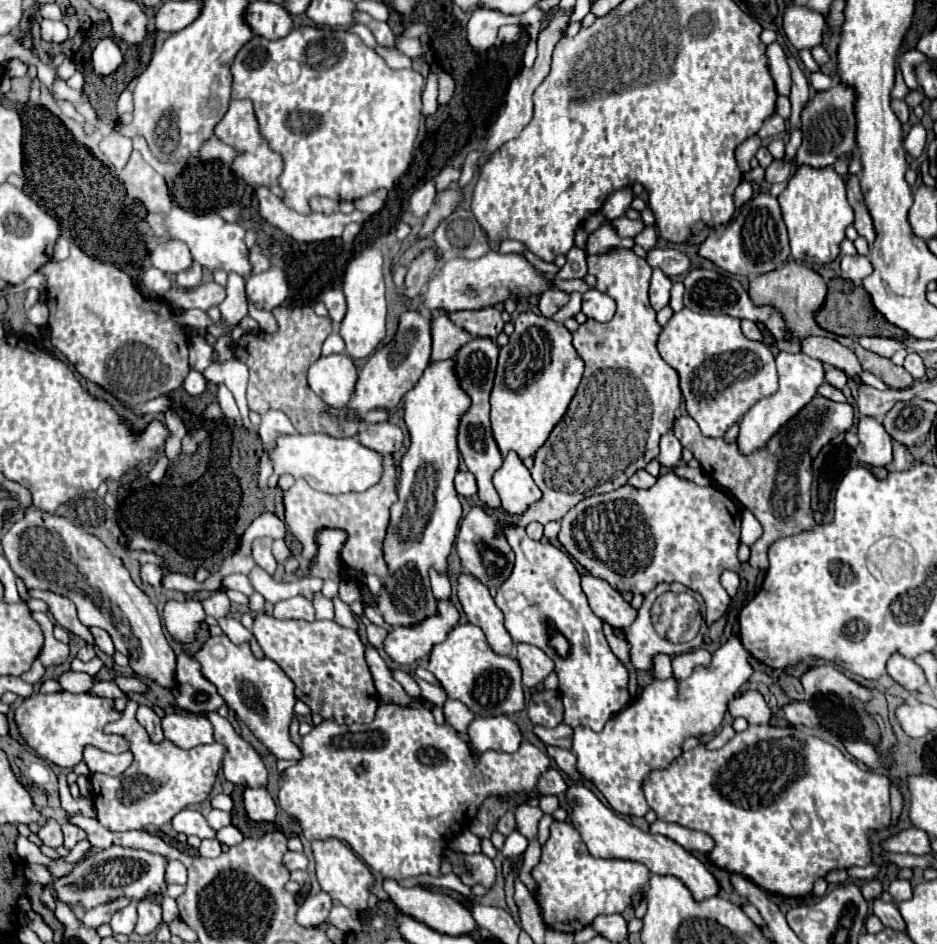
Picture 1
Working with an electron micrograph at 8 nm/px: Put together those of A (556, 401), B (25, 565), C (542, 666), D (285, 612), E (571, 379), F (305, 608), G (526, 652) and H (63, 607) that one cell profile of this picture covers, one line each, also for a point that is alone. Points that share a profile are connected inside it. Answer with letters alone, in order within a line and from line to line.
A E
B
C G
D F
H

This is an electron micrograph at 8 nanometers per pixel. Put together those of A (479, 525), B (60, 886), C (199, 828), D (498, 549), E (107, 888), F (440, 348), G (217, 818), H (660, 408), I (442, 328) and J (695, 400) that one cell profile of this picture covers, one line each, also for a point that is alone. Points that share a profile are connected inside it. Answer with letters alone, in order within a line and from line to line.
A D
B E
C
F I
G
H
J

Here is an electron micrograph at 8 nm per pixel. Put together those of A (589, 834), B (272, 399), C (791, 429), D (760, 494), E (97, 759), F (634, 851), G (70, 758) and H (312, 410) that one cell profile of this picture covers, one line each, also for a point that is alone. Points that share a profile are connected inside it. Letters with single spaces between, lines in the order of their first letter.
A F
B H
C D
E
G

